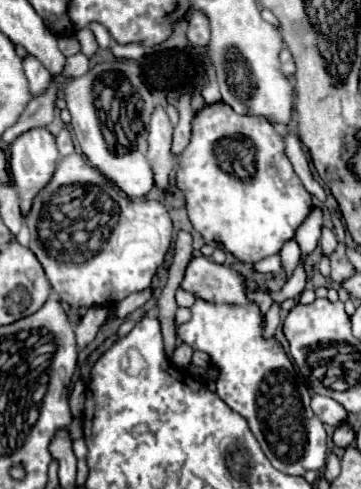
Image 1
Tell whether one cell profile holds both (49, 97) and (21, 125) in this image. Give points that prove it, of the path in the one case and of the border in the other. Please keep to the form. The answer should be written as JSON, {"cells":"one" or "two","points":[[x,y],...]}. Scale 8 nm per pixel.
{"cells":"one","points":[[32,121]]}

